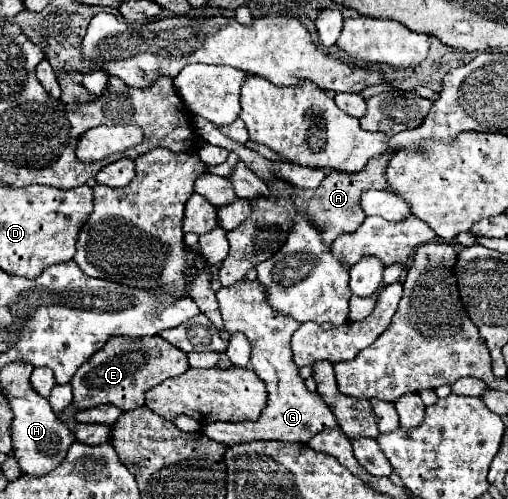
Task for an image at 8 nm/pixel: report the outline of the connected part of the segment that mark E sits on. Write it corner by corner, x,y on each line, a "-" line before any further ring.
111,336
109,342
75,372
71,380
73,410
81,412
101,404
115,404
123,410
139,408
145,404
147,390
165,382
167,378
183,374
187,368
189,368
187,354
179,352
179,348
171,346
161,336
143,336
143,338

